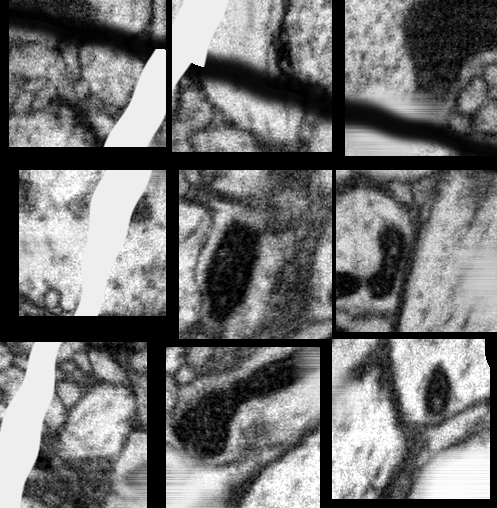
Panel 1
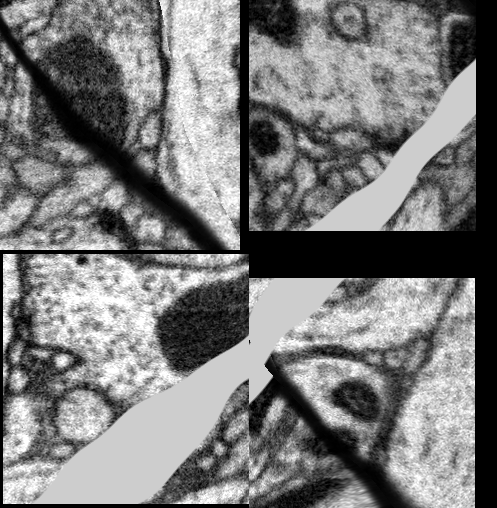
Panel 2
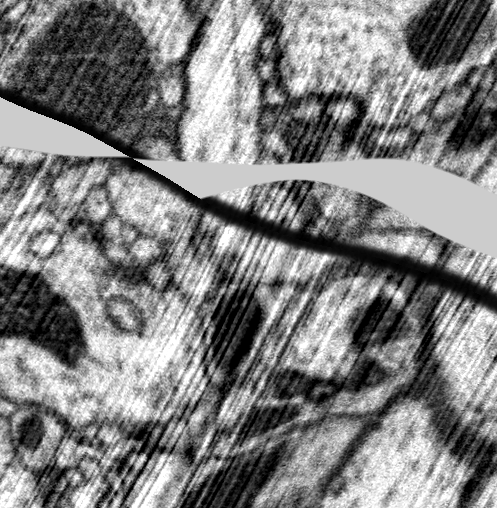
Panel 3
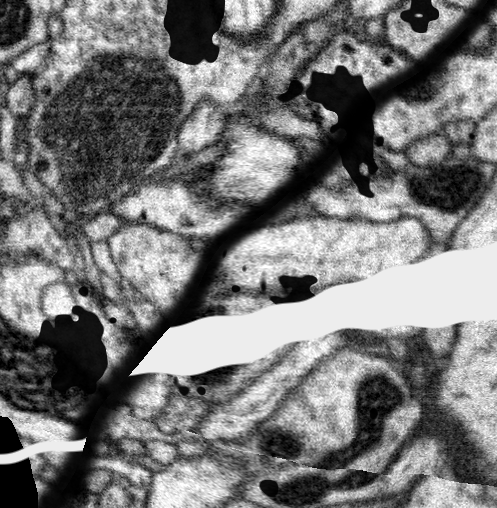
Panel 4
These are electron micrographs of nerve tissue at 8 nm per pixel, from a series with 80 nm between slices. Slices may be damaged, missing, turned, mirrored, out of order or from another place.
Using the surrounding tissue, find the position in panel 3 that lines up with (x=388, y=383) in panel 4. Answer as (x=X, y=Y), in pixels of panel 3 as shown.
(x=385, y=315)

